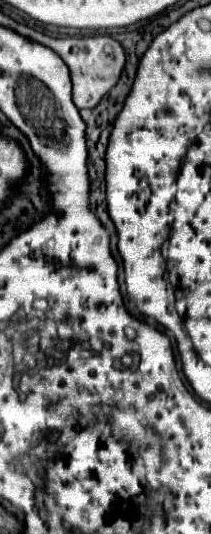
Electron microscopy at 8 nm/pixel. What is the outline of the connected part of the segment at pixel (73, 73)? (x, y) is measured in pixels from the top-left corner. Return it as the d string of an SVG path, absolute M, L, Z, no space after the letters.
M20 24L20 28L16 28L16 32L20 32L22 36L36 40L44 46L50 46L70 68L70 76L72 81L72 99L78 108L94 108L100 98L116 84L116 80L120 78L120 72L124 68L124 50L122 46L110 38L110 36L90 36L90 38L48 38L42 32L36 32L34 28Z

